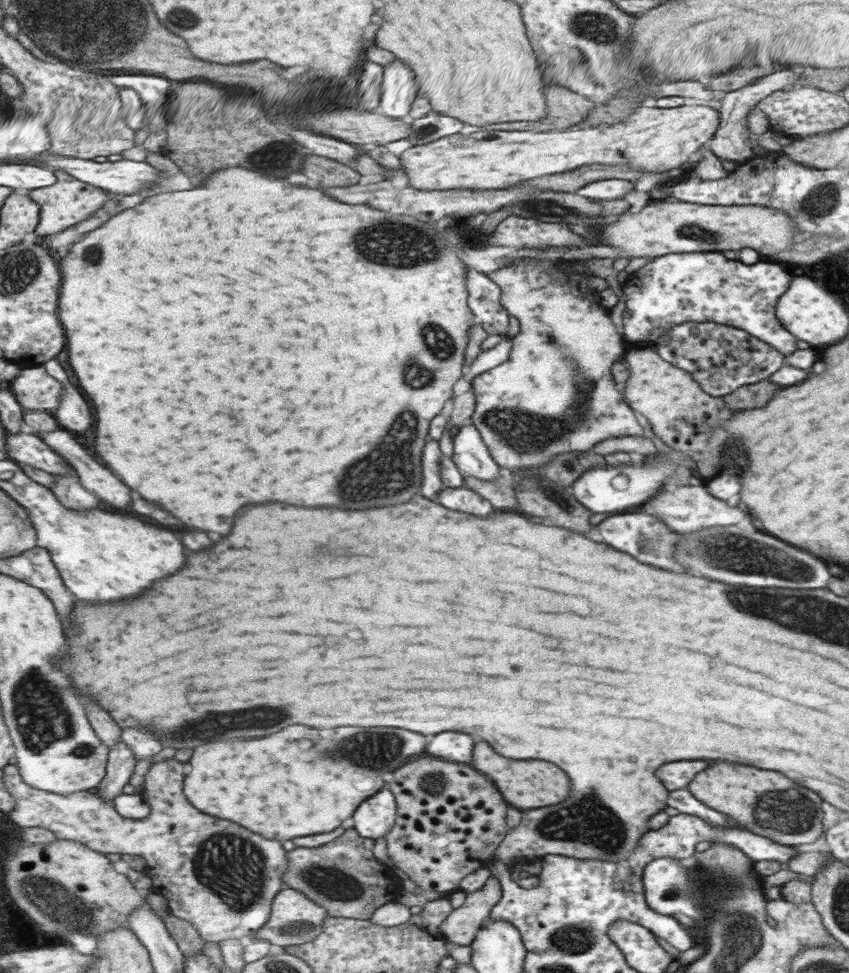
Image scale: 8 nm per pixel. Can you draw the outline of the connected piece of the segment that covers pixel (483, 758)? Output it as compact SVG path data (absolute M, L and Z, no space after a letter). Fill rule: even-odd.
M476 742L472 754L474 768L480 769L485 776L492 778L498 788L504 793L506 800L512 807L538 809L550 804L558 804L570 794L570 780L566 772L562 772L558 766L544 762L544 760L510 760L492 750L486 742Z

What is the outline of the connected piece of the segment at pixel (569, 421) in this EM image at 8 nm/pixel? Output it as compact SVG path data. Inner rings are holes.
M520 260L488 275L501 290L502 306L520 321L520 332L511 337L513 346L505 362L471 380L471 388L474 388L476 395L475 411L471 418L492 458L509 470L536 468L560 452L586 452L609 438L644 437L640 422L624 402L624 396L616 388L610 374L612 364L624 354L622 336L616 332L610 316L598 304L582 304L584 270L584 262L570 264L534 260L532 266ZM548 272L564 272L566 280L554 282Z

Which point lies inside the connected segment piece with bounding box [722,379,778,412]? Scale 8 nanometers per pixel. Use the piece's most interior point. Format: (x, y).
(755, 395)

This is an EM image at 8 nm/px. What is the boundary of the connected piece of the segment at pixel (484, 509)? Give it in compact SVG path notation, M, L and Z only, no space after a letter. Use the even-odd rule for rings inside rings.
M465 486L441 490L438 493L438 502L446 504L446 508L450 508L450 510L468 512L468 514L476 514L482 518L494 512L488 499L481 497L478 493L474 494L473 490Z

